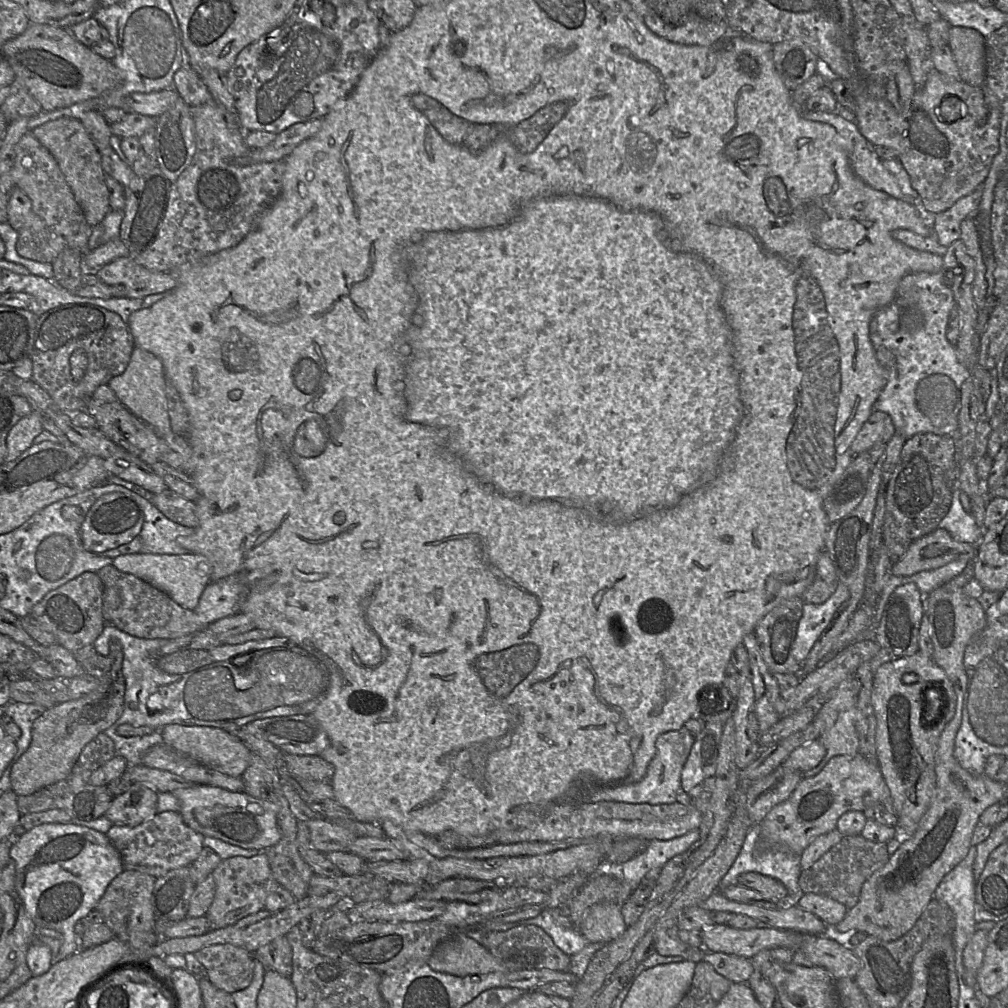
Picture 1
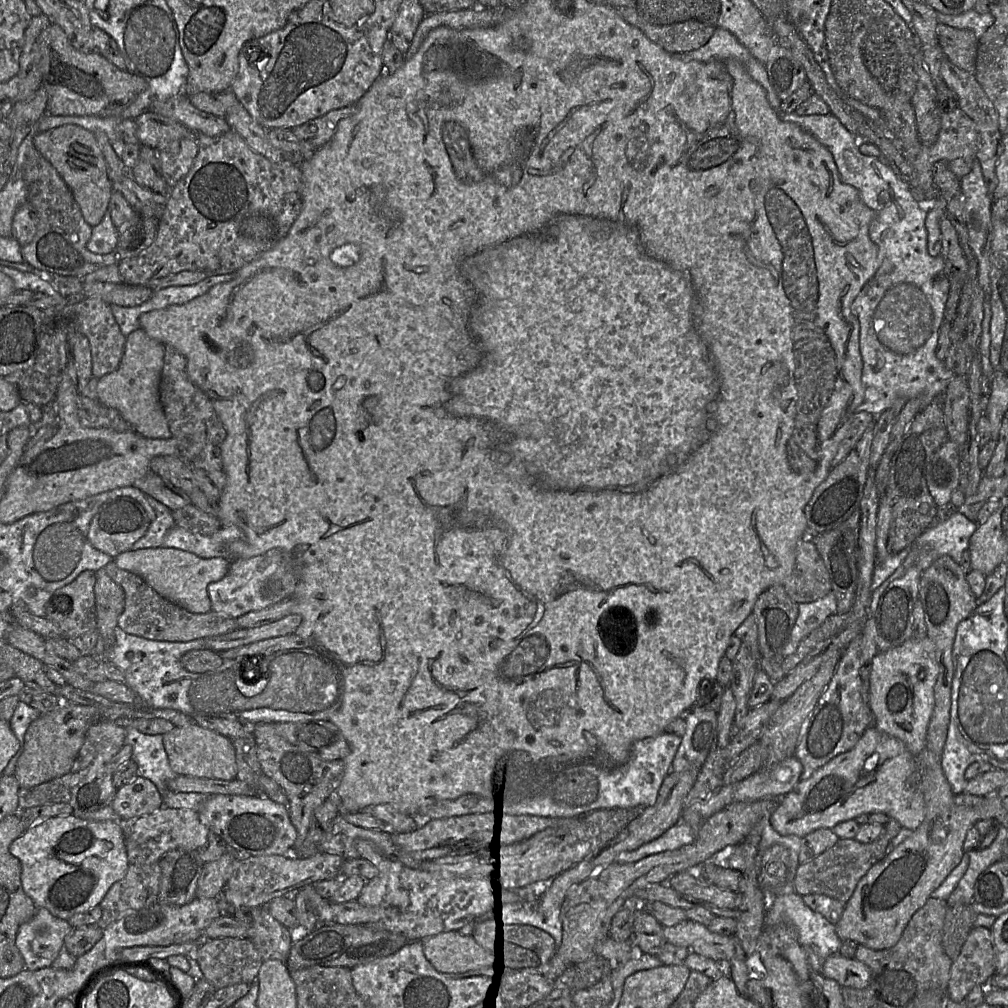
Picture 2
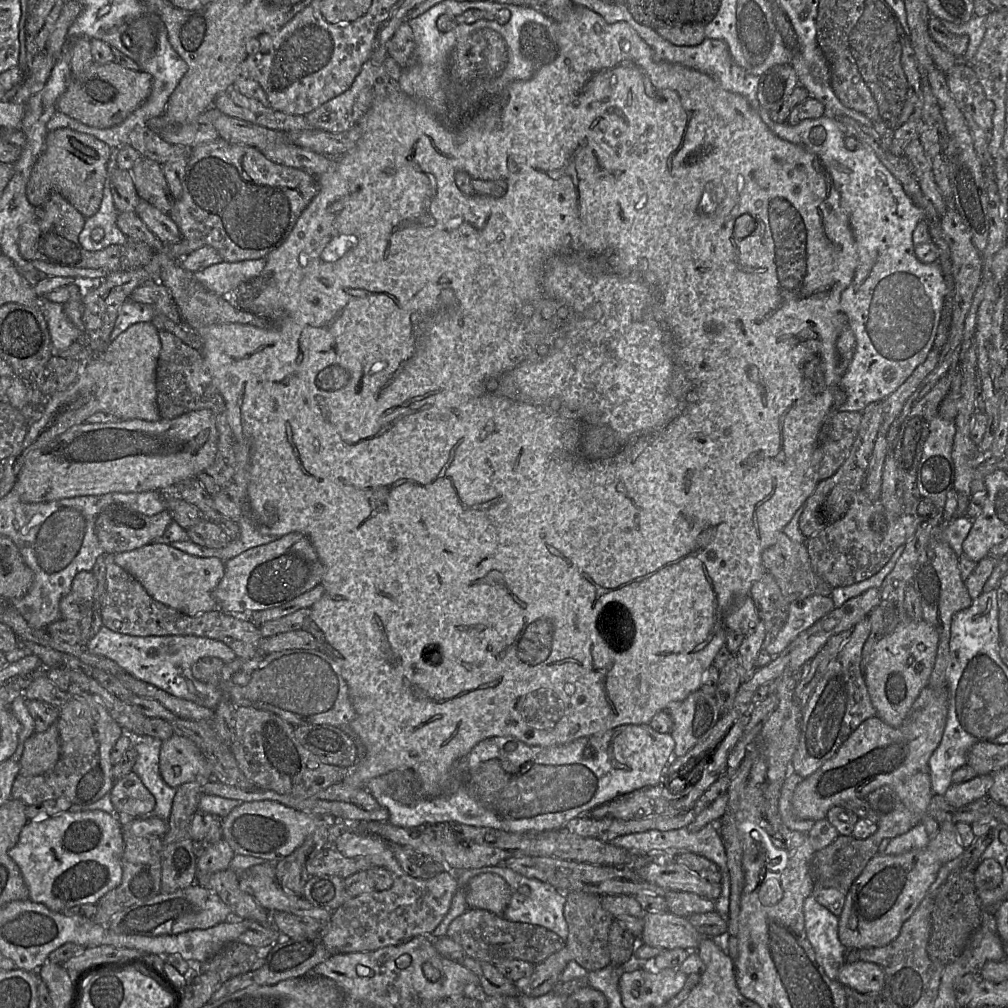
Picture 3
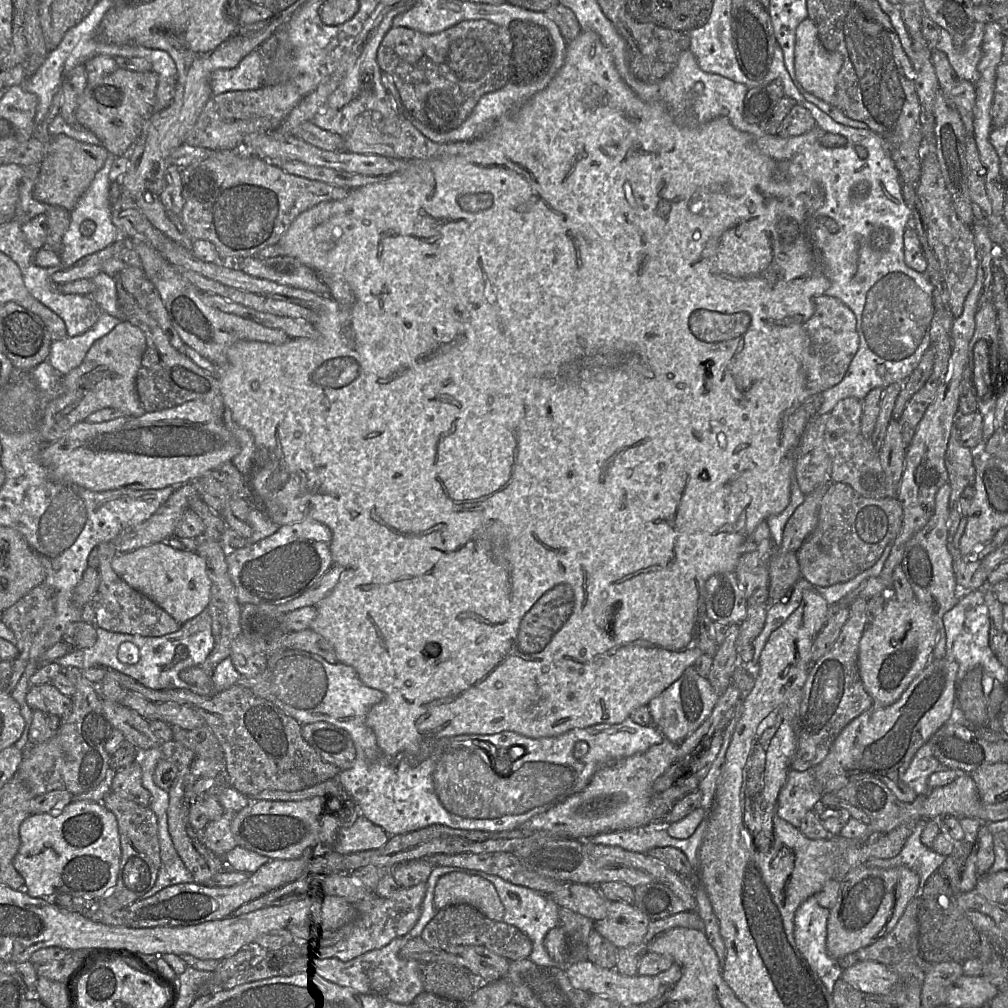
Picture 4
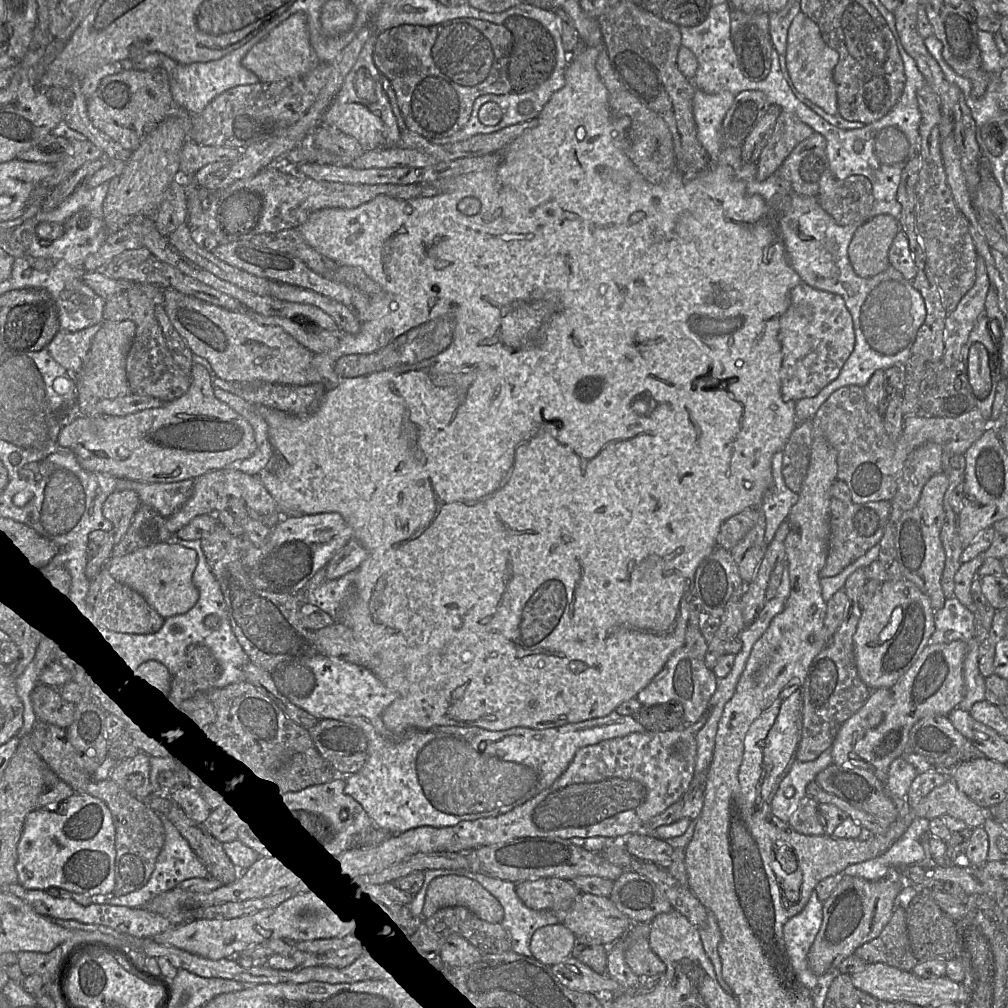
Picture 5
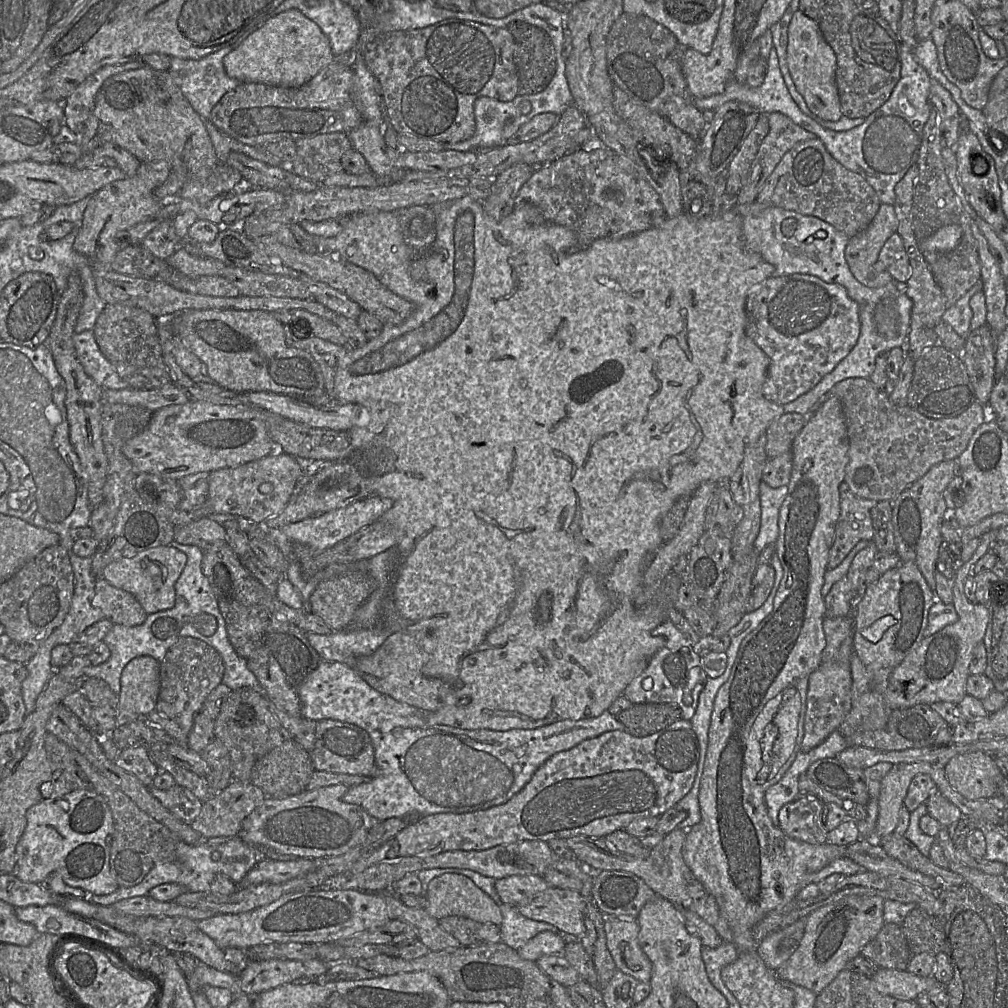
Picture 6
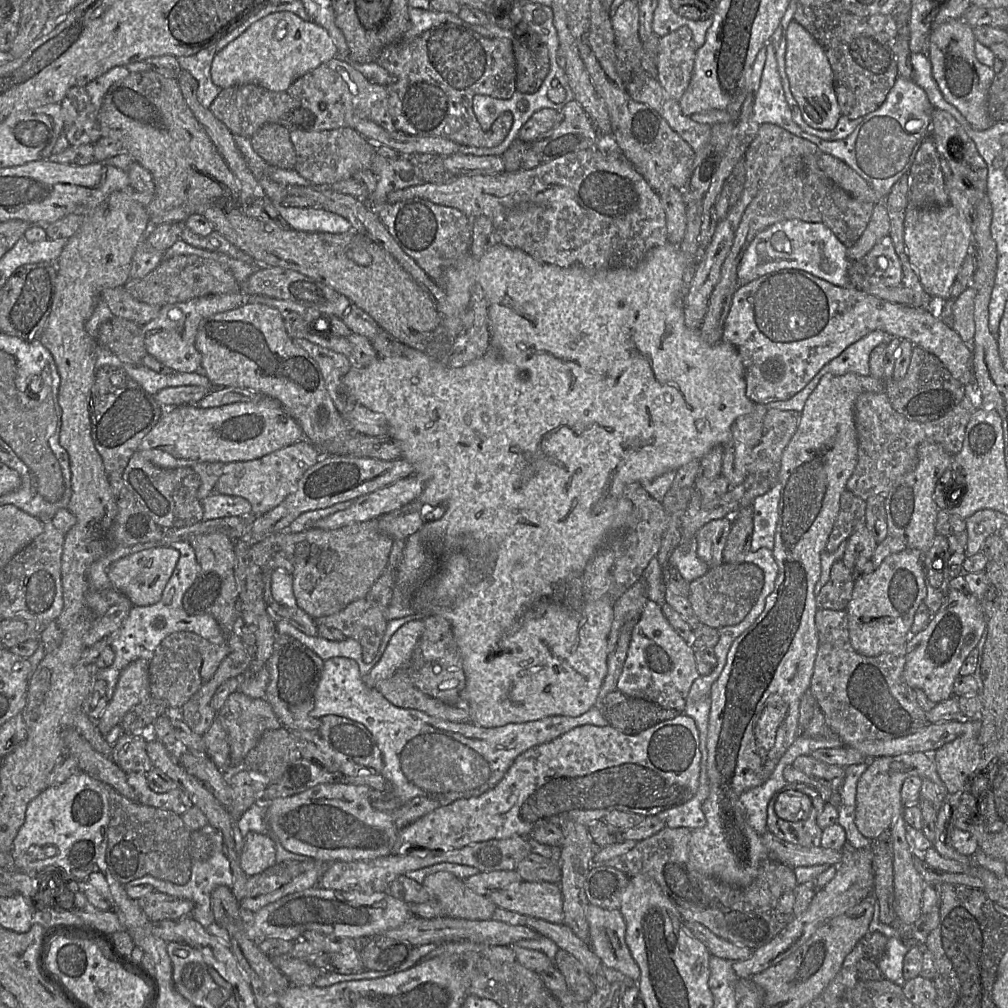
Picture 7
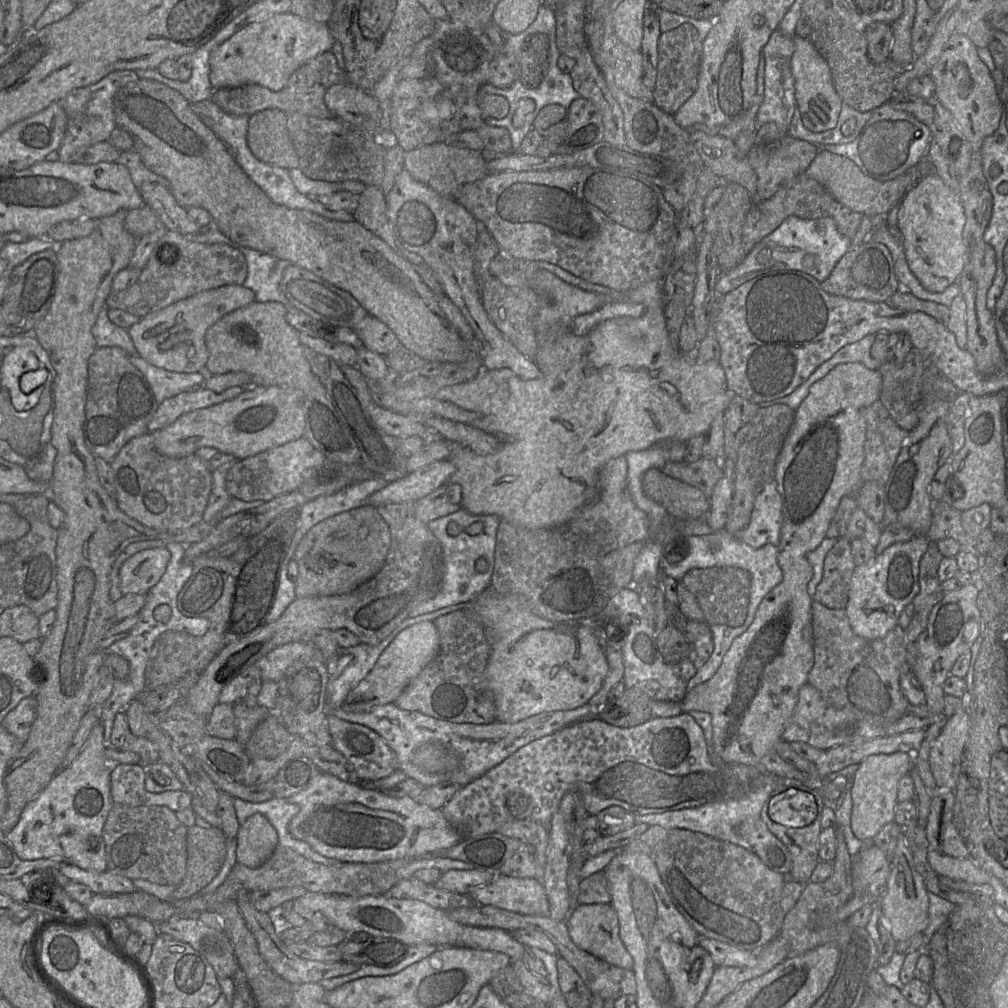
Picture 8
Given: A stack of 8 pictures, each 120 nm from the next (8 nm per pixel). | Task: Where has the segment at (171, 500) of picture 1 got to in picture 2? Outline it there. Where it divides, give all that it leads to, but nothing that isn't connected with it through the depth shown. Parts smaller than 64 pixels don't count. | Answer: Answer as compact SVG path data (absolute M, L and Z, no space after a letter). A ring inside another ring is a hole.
M192 503L172 511L177 526L192 533L212 535L221 528L218 517L197 508Z

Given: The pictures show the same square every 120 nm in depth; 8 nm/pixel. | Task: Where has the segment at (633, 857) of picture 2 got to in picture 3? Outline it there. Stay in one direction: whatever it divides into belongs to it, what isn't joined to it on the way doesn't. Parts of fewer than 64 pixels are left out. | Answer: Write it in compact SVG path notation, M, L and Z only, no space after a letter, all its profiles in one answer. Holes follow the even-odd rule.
M708 823L698 831L689 831L686 827L669 831L649 830L616 837L609 843L637 855L663 857L663 855L676 855L681 852L691 852L711 860L719 867L722 874L722 880L719 884L722 889L721 894L714 900L715 912L728 921L731 882L727 868L726 848L716 824Z

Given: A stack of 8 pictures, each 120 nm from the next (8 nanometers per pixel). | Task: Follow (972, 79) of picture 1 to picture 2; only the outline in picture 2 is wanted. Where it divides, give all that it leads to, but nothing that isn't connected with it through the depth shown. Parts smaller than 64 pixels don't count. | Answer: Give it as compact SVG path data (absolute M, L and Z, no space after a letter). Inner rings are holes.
M938 23L936 33L944 56L957 67L974 74L979 41L974 32Z

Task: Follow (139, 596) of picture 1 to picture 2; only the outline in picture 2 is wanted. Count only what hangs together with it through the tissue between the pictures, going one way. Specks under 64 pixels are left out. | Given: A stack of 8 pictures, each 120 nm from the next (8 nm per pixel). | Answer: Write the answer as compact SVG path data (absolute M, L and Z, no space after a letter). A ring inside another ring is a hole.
M114 560L105 566L105 570L125 593L125 607L119 616L117 626L128 634L149 640L186 642L225 634L239 628L236 618L212 610L202 614L192 613L168 601L141 577L120 569Z

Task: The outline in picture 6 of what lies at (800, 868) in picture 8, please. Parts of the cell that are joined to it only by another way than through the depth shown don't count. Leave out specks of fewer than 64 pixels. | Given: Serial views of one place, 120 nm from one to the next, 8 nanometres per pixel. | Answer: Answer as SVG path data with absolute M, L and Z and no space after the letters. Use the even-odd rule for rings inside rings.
M799 791L793 801L781 807L778 827L789 837L810 844L823 844L827 831L822 824L824 802Z

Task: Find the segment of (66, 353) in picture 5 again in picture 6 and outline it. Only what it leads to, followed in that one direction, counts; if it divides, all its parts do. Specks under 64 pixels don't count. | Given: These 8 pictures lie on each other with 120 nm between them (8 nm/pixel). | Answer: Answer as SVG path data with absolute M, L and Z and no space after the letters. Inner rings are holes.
M93 330L74 334L73 343L76 356L89 375L103 389L135 389L123 381L114 366L103 355Z

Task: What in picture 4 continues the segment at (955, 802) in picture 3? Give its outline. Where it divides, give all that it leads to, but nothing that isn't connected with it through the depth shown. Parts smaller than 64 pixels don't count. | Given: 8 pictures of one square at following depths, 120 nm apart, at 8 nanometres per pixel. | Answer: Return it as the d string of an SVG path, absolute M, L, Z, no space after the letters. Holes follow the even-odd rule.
M959 774L950 784L930 789L920 816L923 819L940 819L944 816L976 818L981 805L974 780L969 774Z

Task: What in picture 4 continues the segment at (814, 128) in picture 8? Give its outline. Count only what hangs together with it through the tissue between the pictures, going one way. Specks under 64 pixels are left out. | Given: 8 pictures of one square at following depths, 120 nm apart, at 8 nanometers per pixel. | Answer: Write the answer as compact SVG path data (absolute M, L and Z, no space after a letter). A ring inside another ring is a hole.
M809 17L804 19L796 29L794 52L795 76L802 88L824 102L837 106L836 79L842 64L842 55L827 50L820 42L816 24Z

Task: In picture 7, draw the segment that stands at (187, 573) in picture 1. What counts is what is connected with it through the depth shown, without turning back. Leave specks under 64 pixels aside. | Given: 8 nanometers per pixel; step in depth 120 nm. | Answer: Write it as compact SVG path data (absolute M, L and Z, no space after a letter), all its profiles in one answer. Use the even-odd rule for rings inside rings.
M159 546L127 555L108 568L113 588L124 594L134 606L150 606L159 602L179 560L180 553L169 546Z

